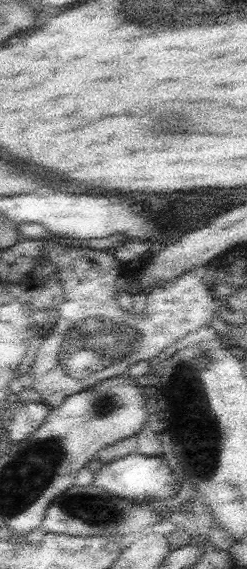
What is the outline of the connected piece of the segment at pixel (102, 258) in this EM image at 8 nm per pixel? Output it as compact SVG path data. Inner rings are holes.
M23 223L19 225L19 232L21 237L29 240L48 240L41 256L55 263L64 289L63 303L57 307L59 319L44 336L32 365L32 384L51 409L70 395L127 373L139 361L155 359L163 349L185 335L211 325L218 310L212 288L204 282L207 267L203 264L169 283L154 287L148 293L145 310L132 314L124 311L117 300L116 291L122 275L119 273L120 261L113 253L115 249L99 251L59 244L54 242L59 237L42 224Z

